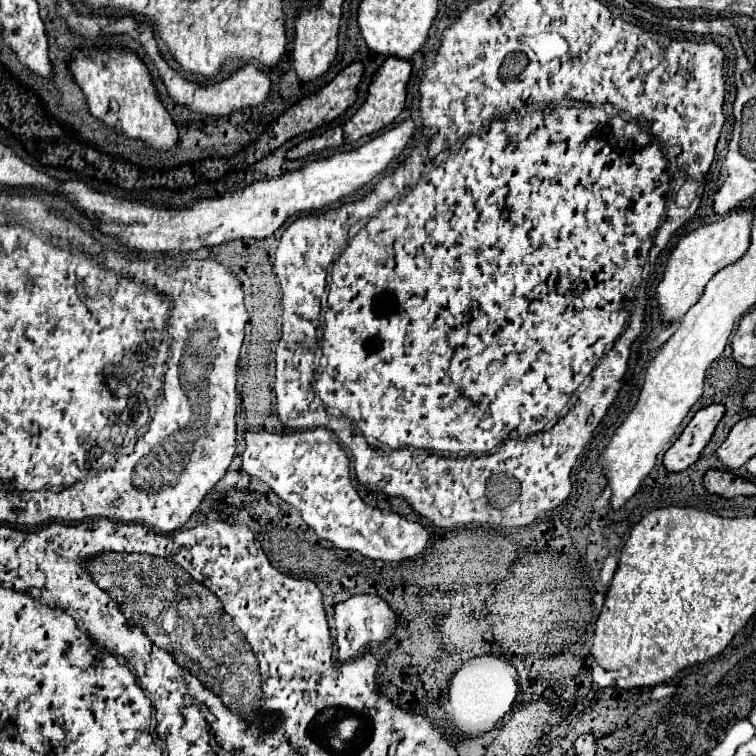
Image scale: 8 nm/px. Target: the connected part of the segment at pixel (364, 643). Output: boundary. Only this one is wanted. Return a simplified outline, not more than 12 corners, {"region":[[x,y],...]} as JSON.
{"region":[[374,595],[336,605],[338,661],[382,645],[394,613]]}

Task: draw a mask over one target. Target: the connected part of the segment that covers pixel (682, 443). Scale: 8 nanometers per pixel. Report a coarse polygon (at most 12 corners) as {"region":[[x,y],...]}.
{"region":[[724,407],[696,411],[676,443],[664,467],[676,473],[696,463],[710,441]]}

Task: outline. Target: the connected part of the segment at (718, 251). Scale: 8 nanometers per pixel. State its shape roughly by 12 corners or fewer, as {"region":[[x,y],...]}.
{"region":[[750,211],[680,239],[656,289],[664,325],[750,245]]}

